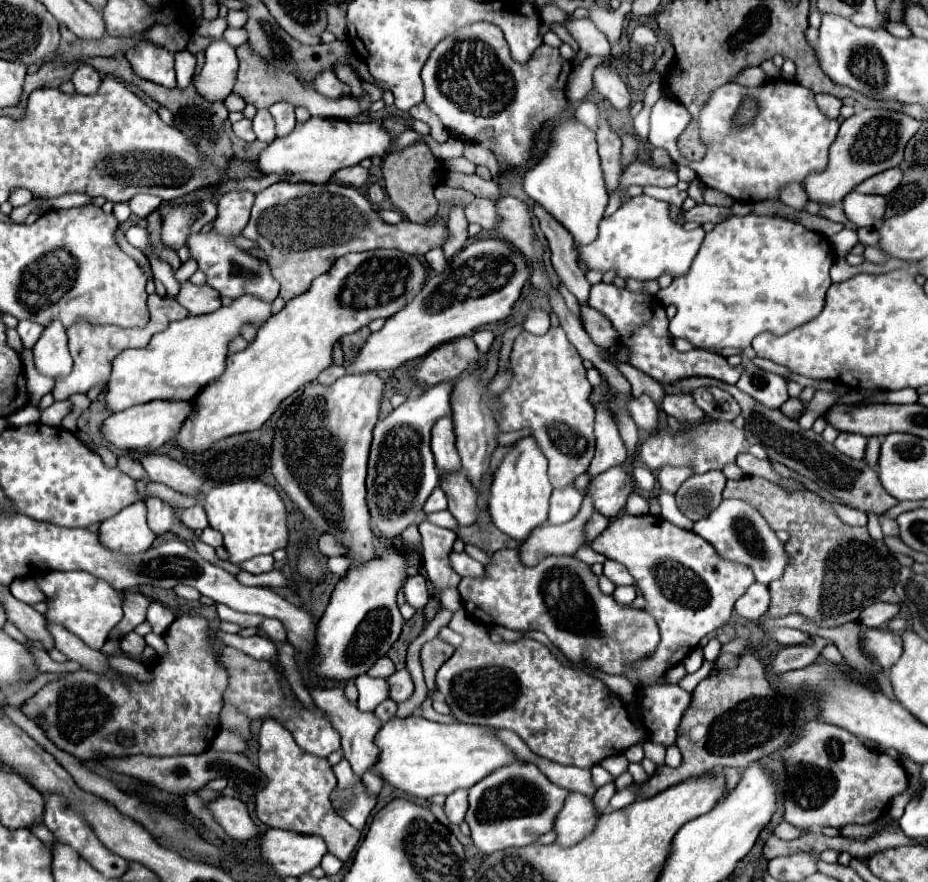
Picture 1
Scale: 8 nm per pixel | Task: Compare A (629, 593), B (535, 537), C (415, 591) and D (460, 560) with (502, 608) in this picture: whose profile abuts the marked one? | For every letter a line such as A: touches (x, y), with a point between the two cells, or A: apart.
A: touches (620, 602)
B: touches (541, 559)
C: apart
D: touches (477, 576)

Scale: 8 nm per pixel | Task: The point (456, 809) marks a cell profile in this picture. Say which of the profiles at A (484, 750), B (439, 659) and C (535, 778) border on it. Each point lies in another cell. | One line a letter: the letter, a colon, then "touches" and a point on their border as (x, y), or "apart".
A: touches (456, 790)
B: apart
C: touches (468, 805)

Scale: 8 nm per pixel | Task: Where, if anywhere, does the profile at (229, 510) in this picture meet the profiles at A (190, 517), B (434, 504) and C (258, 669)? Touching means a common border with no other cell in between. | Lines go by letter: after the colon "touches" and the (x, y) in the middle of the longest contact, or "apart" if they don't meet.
A: touches (205, 514)
B: apart
C: apart

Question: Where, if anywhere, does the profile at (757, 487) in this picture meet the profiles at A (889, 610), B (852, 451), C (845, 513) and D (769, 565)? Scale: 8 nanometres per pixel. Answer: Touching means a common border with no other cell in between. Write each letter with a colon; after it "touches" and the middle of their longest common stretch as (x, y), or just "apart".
A: touches (878, 602)
B: apart
C: touches (843, 519)
D: touches (753, 508)

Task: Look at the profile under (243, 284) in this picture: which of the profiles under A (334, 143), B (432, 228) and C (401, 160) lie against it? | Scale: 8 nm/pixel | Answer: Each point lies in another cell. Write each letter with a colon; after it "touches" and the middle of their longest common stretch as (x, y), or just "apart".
A: apart
B: touches (273, 275)
C: apart

